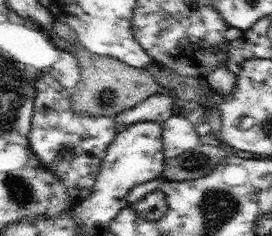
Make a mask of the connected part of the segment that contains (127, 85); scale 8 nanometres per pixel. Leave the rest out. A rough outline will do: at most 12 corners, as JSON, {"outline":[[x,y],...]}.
{"outline":[[55,20],[81,69],[77,114],[116,116],[167,92],[147,69],[88,52]]}

